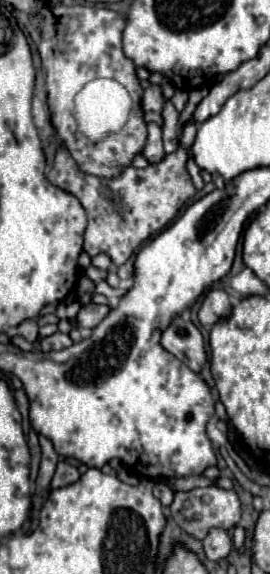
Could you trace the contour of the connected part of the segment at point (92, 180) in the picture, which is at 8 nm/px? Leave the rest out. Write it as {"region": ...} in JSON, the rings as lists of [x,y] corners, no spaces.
{"region":[[[188,124],[184,128],[182,146],[166,154],[158,164],[148,164],[146,168],[124,166],[120,176],[116,178],[100,178],[92,174],[84,174],[66,146],[60,146],[54,160],[54,170],[48,174],[48,180],[74,194],[88,214],[88,226],[84,232],[84,252],[94,258],[98,254],[108,254],[112,264],[122,266],[144,240],[164,230],[166,224],[178,214],[180,206],[196,194],[196,188],[186,170],[186,148],[192,144],[196,136],[196,124]]]}

